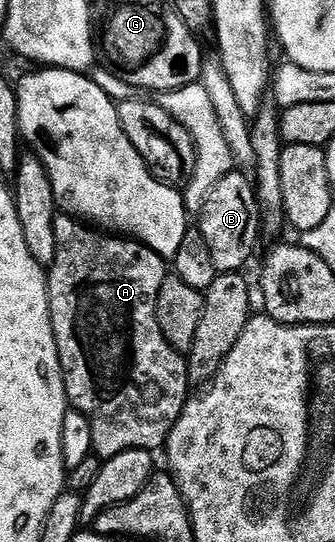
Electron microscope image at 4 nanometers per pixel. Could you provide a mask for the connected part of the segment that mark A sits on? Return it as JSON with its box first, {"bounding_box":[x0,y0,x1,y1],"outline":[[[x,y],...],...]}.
{"bounding_box":[47,214,189,461],"outline":[[[59,214],[55,217],[55,237],[58,240],[59,250],[56,253],[54,264],[50,267],[47,276],[47,296],[51,299],[53,306],[53,330],[57,338],[59,347],[59,361],[63,364],[65,379],[67,382],[67,399],[72,409],[85,413],[88,418],[95,417],[99,412],[113,412],[115,418],[108,432],[95,432],[94,455],[100,456],[100,461],[113,459],[115,455],[131,449],[162,449],[167,443],[169,434],[173,426],[183,417],[183,408],[189,403],[189,385],[187,383],[187,363],[184,353],[174,348],[166,340],[165,334],[158,322],[156,308],[158,306],[159,291],[162,290],[162,284],[169,275],[167,269],[168,261],[159,256],[149,246],[139,243],[138,240],[130,238],[120,238],[115,234],[104,234],[78,219],[72,218],[67,214]]]}

